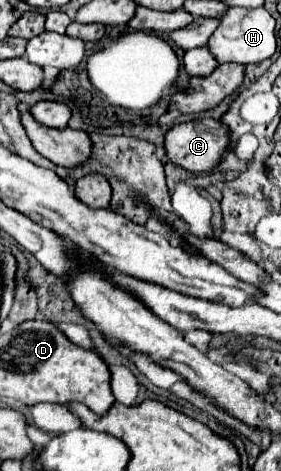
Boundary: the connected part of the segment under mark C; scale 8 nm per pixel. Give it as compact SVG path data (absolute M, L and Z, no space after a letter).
M204 118L204 120L190 120L190 122L180 122L180 124L172 126L166 132L164 148L166 148L166 156L172 164L176 164L188 172L200 174L200 172L210 172L216 168L222 152L228 146L228 140L230 140L230 136L228 136L228 130L224 124L220 124L214 118Z

